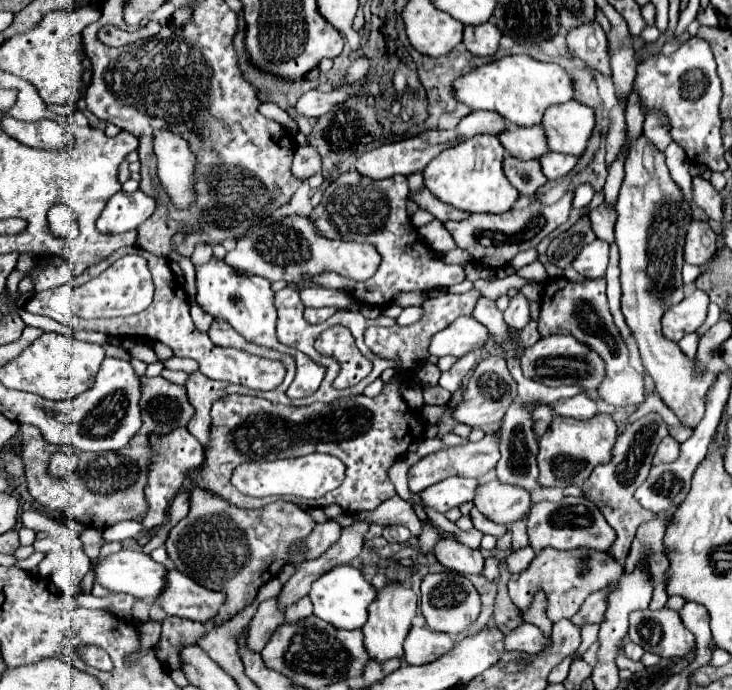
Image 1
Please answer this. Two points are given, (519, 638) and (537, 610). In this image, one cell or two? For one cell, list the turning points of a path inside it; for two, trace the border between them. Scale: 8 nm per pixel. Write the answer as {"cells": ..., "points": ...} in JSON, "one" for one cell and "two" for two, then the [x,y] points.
{"cells":"two","points":[[524,621],[530,622],[542,630],[546,638],[546,644],[542,651]]}

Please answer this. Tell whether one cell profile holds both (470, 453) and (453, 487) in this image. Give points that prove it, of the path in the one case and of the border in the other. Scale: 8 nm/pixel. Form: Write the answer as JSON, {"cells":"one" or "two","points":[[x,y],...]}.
{"cells":"two","points":[[418,495],[418,493],[425,491],[429,486],[437,484],[437,482],[441,482],[441,480],[446,480],[447,478],[453,476],[476,478]]}

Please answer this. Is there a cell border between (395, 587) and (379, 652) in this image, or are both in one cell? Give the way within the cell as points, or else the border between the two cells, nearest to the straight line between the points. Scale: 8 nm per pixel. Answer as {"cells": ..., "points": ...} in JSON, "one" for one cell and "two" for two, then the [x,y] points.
{"cells":"one","points":[[397,637]]}

